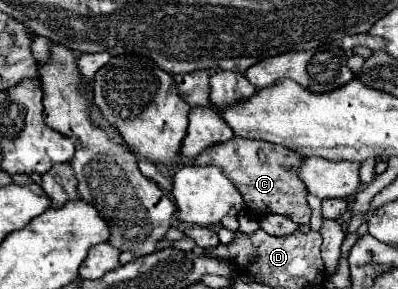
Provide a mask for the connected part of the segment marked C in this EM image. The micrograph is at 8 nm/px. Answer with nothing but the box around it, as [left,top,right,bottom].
[193,136,311,224]

